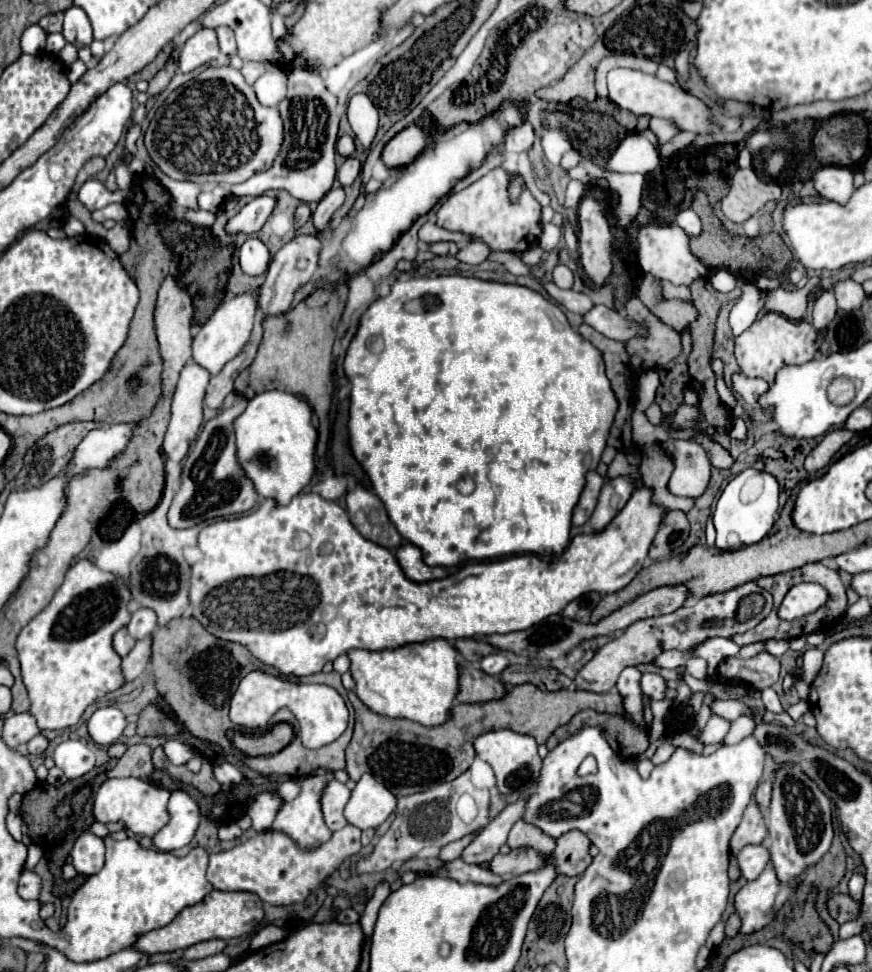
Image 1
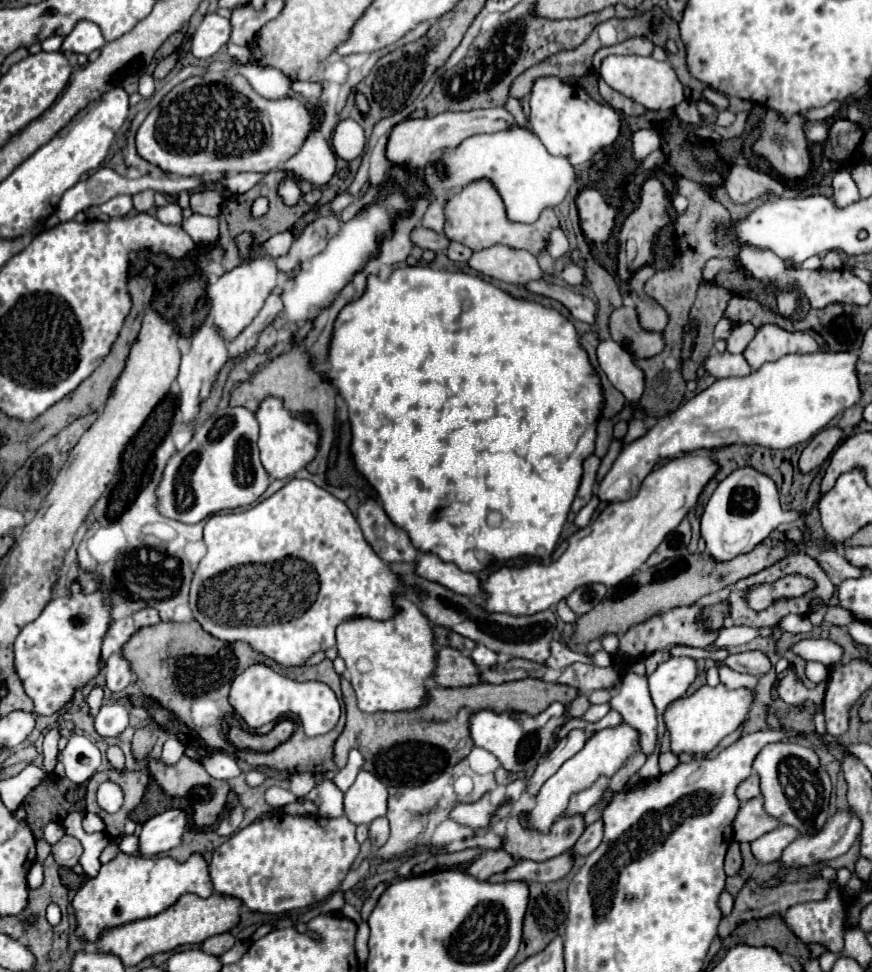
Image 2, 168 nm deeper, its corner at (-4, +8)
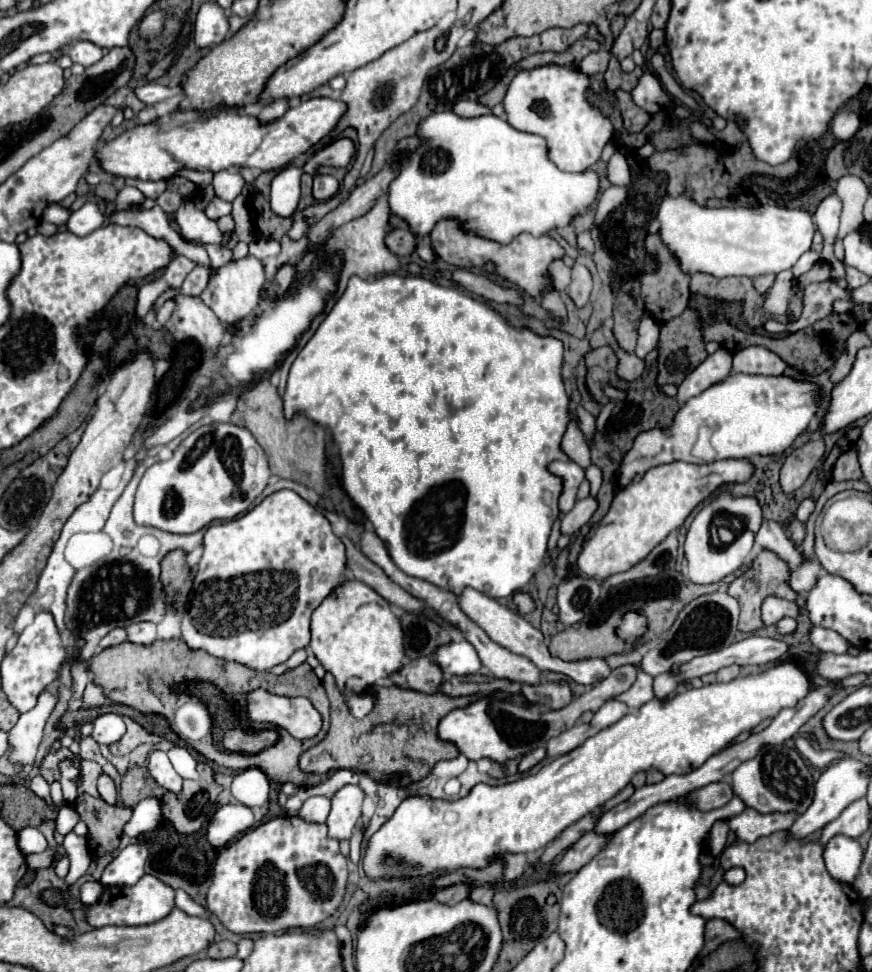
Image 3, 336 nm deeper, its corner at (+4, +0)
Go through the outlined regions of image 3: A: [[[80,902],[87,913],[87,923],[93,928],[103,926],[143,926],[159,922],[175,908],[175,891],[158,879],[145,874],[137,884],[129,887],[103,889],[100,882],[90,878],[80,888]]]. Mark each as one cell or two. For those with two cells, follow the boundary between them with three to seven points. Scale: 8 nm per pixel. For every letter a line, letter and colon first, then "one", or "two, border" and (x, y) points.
A: two, border (103, 889), (98, 900), (84, 907)

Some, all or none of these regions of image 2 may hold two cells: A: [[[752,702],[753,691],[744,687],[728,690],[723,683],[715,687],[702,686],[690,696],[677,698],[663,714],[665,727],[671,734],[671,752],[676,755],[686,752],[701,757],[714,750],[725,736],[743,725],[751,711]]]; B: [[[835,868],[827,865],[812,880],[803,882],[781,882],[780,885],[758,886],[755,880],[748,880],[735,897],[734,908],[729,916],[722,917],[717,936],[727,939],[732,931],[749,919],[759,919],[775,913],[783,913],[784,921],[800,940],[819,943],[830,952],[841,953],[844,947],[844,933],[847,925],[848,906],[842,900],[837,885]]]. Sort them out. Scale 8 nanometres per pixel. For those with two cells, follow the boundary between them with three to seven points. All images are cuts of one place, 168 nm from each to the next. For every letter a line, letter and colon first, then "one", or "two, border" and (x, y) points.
A: one
B: two, border (836, 885), (827, 892), (823, 899), (796, 903), (783, 913)

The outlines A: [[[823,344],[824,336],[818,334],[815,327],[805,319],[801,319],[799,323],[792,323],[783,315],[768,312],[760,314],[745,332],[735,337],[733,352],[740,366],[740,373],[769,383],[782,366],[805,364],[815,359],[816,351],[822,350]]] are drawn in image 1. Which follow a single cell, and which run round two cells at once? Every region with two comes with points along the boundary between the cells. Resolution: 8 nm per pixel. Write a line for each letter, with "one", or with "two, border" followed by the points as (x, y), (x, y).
A: one

